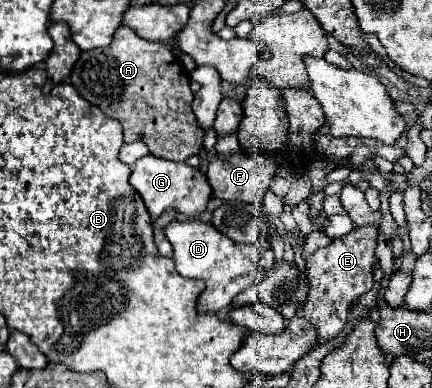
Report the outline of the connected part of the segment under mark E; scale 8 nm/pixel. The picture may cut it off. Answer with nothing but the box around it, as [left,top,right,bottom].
[304,227,376,343]

